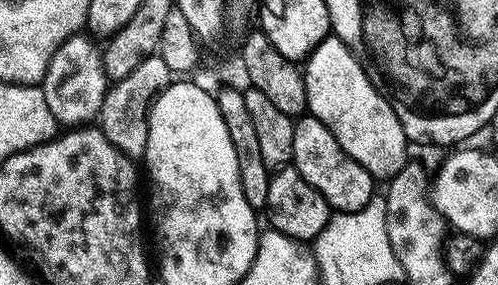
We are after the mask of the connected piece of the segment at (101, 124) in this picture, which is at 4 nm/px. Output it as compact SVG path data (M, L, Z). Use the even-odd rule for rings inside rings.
M157 52L151 53L137 64L124 79L116 81L110 87L103 101L103 111L97 119L98 129L117 149L122 150L132 160L142 159L147 147L147 136L144 133L145 119L150 111L151 103L159 97L160 92L173 81L173 73L169 65Z

